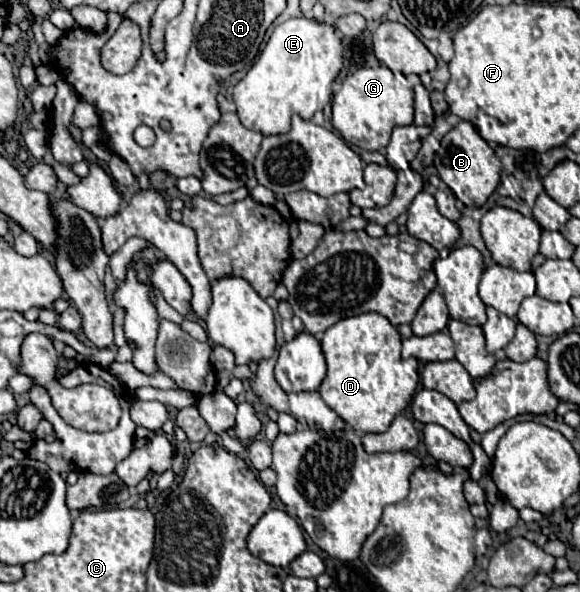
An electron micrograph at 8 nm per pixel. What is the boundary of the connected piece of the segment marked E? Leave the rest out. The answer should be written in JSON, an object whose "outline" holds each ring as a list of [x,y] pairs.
{"outline":[[[305,16],[279,24],[259,60],[235,86],[233,100],[245,128],[261,134],[283,134],[291,128],[291,114],[309,120],[331,102],[331,84],[343,68],[343,42],[333,24]]]}

